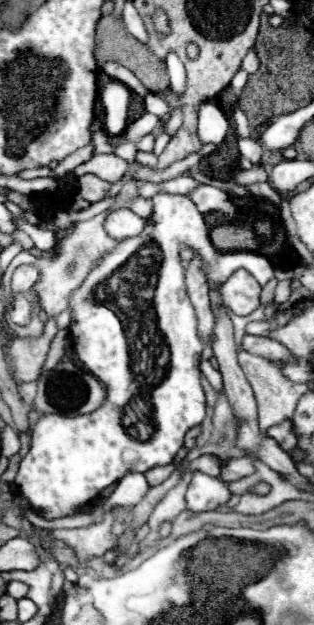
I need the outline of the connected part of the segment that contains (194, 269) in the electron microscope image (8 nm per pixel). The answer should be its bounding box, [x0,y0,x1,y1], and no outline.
[186,251,216,341]

